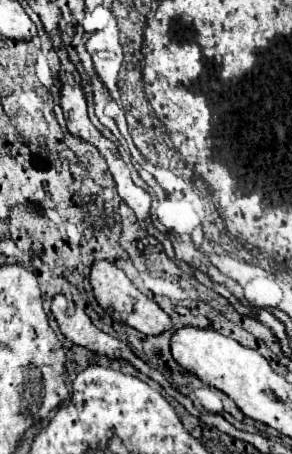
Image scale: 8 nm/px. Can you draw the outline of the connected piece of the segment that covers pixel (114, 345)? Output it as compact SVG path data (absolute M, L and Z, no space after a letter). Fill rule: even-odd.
M58 294L58 296L54 296L54 300L52 300L52 314L54 314L54 318L56 318L56 322L58 322L58 326L60 326L60 332L68 338L68 340L72 340L76 346L82 346L82 348L88 348L88 350L92 350L92 352L96 352L96 354L104 354L104 356L108 356L108 358L122 358L122 360L126 360L126 362L130 362L136 370L140 370L142 374L146 374L146 376L150 376L152 380L156 380L172 398L176 398L192 416L196 414L196 416L200 416L200 412L194 408L194 404L192 404L192 400L188 398L188 396L184 396L184 394L180 394L178 390L174 390L172 386L170 386L170 382L164 378L164 374L160 374L158 370L154 370L154 368L150 368L146 362L142 362L132 350L130 350L130 346L126 344L126 342L120 342L118 338L114 338L114 336L110 336L110 334L104 334L102 330L98 330L94 324L92 324L92 320L88 318L88 314L82 310L82 308L78 308L72 300L66 300L62 294Z

